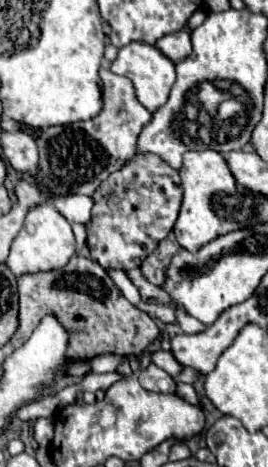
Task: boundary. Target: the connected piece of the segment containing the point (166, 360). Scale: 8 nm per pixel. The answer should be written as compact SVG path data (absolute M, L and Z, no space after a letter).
M158 348L158 350L150 352L150 360L152 360L158 368L166 370L170 376L180 374L180 370L182 370L182 366L172 358L172 354L170 354L170 352L166 352L166 350L162 350L162 348Z

